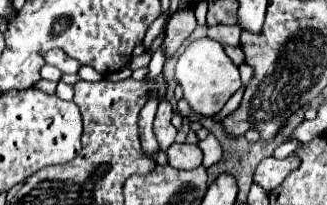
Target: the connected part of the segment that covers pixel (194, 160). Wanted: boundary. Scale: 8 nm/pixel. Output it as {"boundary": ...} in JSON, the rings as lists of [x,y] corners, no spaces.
{"boundary":[[[173,143],[167,151],[169,165],[175,169],[195,169],[203,161],[203,153],[197,145],[189,143]]]}

